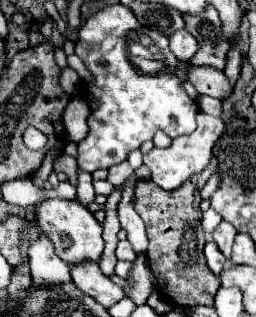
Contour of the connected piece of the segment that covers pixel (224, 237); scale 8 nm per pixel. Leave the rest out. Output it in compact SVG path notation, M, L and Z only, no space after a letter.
M222 221L214 231L212 231L212 239L218 243L218 247L222 249L222 253L226 257L230 257L230 249L232 249L232 243L234 243L234 237L236 237L236 229L228 223L228 221Z

